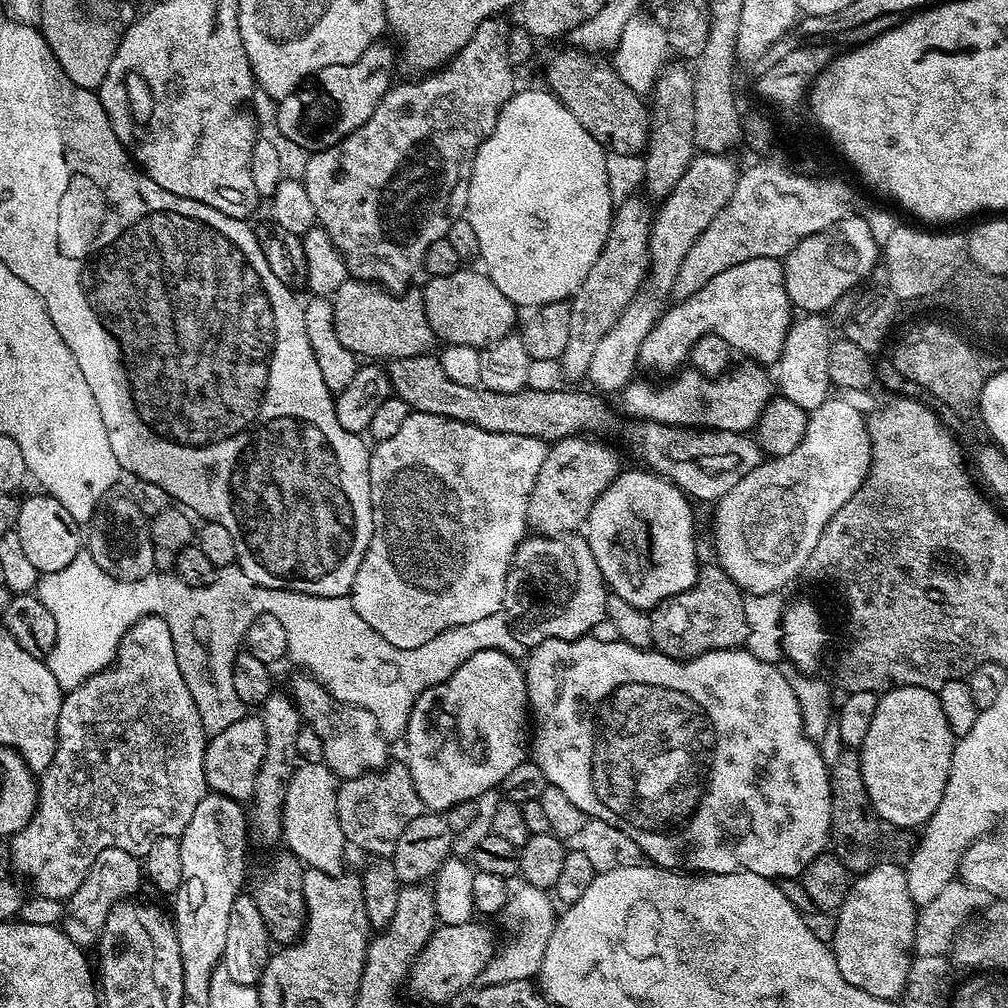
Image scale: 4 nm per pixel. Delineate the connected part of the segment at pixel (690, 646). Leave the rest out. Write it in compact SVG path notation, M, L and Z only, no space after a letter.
M714 562L701 565L695 586L656 605L650 620L657 651L676 659L691 658L714 649L743 647L749 638L745 595Z

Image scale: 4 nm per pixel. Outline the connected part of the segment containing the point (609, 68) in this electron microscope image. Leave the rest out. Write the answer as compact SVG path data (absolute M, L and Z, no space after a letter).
M569 49L556 55L548 66L549 91L597 141L612 144L620 155L641 155L647 149L652 126L651 107L645 97L622 80L611 61L586 50Z

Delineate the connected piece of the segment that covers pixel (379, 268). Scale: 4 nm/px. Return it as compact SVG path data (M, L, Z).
M493 18L482 22L482 26L478 26L478 30L470 38L470 42L466 42L466 46L462 46L460 53L452 57L443 68L437 68L431 74L421 75L416 78L413 84L397 83L389 88L387 94L382 98L382 102L374 110L374 114L370 114L370 118L362 126L358 126L358 130L351 132L342 142L338 142L329 148L323 148L320 152L313 152L307 157L309 160L304 164L302 181L306 191L309 192L312 203L317 206L323 205L322 203L328 204L328 212L321 211L319 213L318 224L319 227L326 230L326 234L330 234L334 246L342 254L342 258L348 267L349 277L357 280L367 280L369 284L379 284L381 288L399 294L411 285L408 283L411 282L412 275L416 271L418 273L421 271L426 250L430 250L430 246L434 242L447 237L454 219L454 213L451 212L452 199L457 199L458 196L456 176L464 176L464 168L470 168L468 167L468 160L474 162L476 158L472 148L477 151L480 149L480 144L485 140L488 133L494 130L496 120L506 106L506 102L512 99L518 88L516 76L512 73L514 65L508 56L507 50L510 28L508 24L504 25L502 21L503 19Z

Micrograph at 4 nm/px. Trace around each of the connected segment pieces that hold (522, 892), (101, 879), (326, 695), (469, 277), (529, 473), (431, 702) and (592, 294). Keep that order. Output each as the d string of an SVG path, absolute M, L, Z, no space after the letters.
M525 883L521 887L517 892L515 889L511 893L506 909L507 915L512 915L512 920L516 923L516 941L505 948L503 945L488 963L483 975L488 984L508 984L511 980L535 977L539 973L540 963L552 931L556 929L558 908L553 897L545 889L536 888L532 884Z
M102 850L98 858L90 866L82 886L63 905L64 924L62 930L75 944L81 946L95 945L99 941L106 918L113 906L122 900L135 897L142 880L141 857L130 854L126 850Z
M316 683L311 687L311 704L307 723L318 734L318 738L322 738L324 763L341 781L379 773L389 763L389 741L378 726L378 718L374 718L370 710L338 706L327 688L316 692Z
M461 270L445 276L433 276L422 288L426 318L433 333L449 345L465 344L479 350L498 343L504 336L513 335L517 305L512 304L506 293L485 274Z
M409 411L406 423L398 429L398 434L379 441L370 452L370 470L368 471L368 491L372 495L372 537L368 543L366 554L358 566L358 574L354 574L354 582L350 599L354 610L390 646L399 648L417 648L430 638L442 634L447 628L466 626L466 622L479 622L487 618L491 612L501 611L504 607L504 591L508 571L512 568L512 559L518 547L529 531L528 503L534 490L534 482L538 478L538 470L542 470L542 462L548 456L549 445L539 436L519 436L518 434L498 434L487 432L476 424L467 424L451 420L445 416L435 416L425 412Z
M482 650L454 670L446 682L427 688L416 699L408 719L406 763L414 790L418 790L418 798L422 798L427 811L444 814L459 804L475 801L475 796L490 791L495 784L503 785L511 771L526 760L530 748L530 732L524 729L530 724L528 681L525 669L516 664L517 657L498 650Z
M631 198L615 209L612 217L612 229L608 240L598 254L598 262L586 274L582 286L570 303L570 342L562 350L559 362L565 381L584 380L590 370L590 361L598 350L598 342L610 334L610 330L641 291L640 283L644 275L650 272L650 235L653 209L648 209L647 199Z

